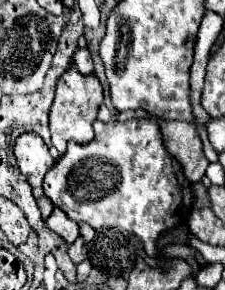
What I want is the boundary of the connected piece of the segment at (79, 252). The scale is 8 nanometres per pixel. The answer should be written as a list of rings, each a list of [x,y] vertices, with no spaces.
[[[80,236],[80,238],[76,238],[72,244],[70,244],[70,248],[68,248],[68,254],[70,254],[70,258],[72,258],[72,262],[82,262],[82,260],[86,260],[86,242],[84,242],[84,238]]]

